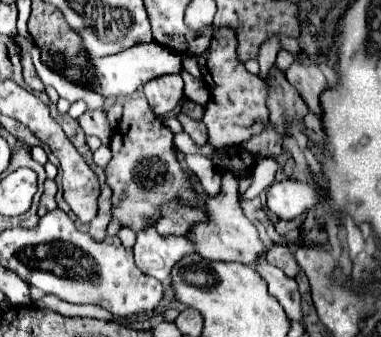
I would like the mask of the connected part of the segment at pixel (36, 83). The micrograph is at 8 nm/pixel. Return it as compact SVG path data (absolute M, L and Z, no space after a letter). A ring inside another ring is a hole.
M26 53L24 57L22 57L22 65L24 65L24 79L26 79L26 84L32 91L45 91L45 85L41 81L36 69L33 65L31 56Z

